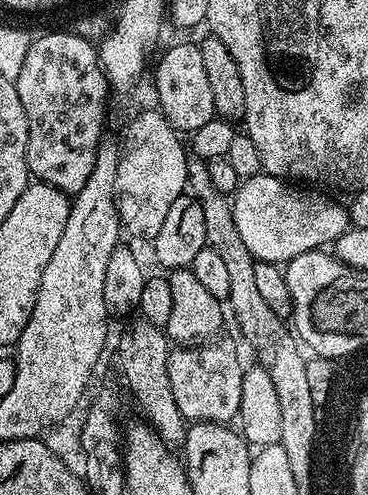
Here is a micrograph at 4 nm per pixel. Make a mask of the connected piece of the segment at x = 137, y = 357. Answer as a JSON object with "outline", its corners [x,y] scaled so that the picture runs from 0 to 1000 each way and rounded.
{"outline":[[[370,644],[370,651],[329,677],[321,689],[332,749],[391,838],[386,842],[454,901],[481,903],[478,899],[492,901],[503,893],[508,857],[478,820],[459,776],[457,721],[465,707],[448,667],[389,644]]]}

